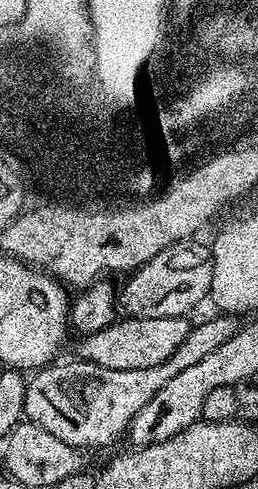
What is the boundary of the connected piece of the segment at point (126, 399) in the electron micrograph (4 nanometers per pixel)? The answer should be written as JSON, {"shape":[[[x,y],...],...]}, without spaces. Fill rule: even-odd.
{"shape":[[[218,314],[215,317],[215,320],[204,321],[199,328],[197,325],[160,366],[145,367],[144,370],[108,370],[90,361],[76,360],[66,364],[56,362],[35,371],[27,381],[23,415],[76,449],[110,445],[129,431],[136,414],[162,386],[176,378],[179,372],[196,366],[205,355],[214,353],[216,346],[238,332],[240,321],[237,315]]]}

